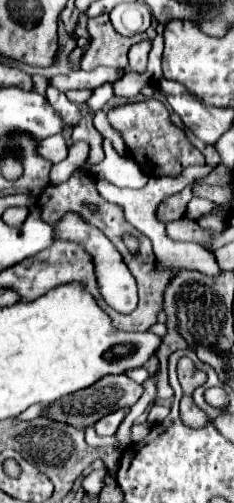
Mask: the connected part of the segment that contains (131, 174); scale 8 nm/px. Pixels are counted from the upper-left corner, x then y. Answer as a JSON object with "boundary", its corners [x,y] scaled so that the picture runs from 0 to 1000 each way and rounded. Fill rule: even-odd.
{"boundary":[[[462,274],[436,278],[436,298],[453,314],[427,326],[393,330],[393,346],[419,358],[462,358],[496,370],[538,374],[615,374],[632,366],[632,350],[607,342],[607,334],[564,314],[513,310]]]}

